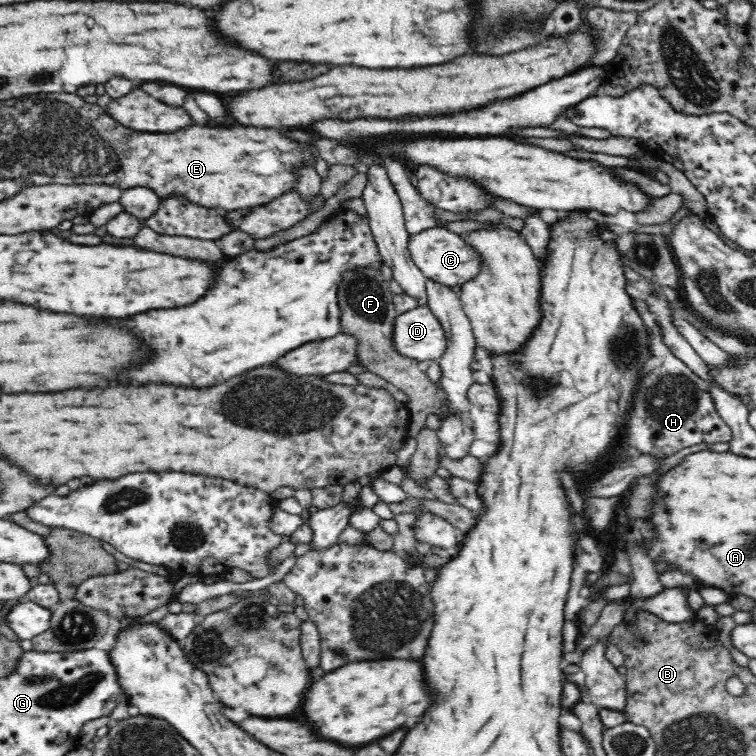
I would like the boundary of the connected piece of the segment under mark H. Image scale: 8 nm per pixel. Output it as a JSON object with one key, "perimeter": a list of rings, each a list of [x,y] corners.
{"perimeter":[[[641,294],[633,300],[633,307],[648,325],[652,355],[654,358],[664,357],[664,362],[660,368],[652,370],[642,380],[636,392],[624,438],[629,449],[632,452],[668,457],[682,448],[688,448],[700,442],[716,444],[716,442],[732,440],[731,429],[723,422],[714,407],[708,384],[696,376],[684,362],[678,360],[670,348],[664,344],[660,336],[660,327],[658,323],[650,320],[648,307],[644,304]]]}

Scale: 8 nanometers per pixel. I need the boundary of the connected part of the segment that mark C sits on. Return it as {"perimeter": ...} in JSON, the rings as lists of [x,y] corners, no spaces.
{"perimeter":[[[434,226],[408,238],[408,253],[414,264],[424,273],[427,279],[440,285],[453,287],[472,280],[480,272],[480,259],[468,243],[464,243],[461,235],[448,231],[445,227]]]}

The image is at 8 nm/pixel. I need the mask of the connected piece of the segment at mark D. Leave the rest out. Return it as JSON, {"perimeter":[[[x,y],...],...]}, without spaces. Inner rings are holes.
{"perimeter":[[[420,305],[396,316],[392,345],[401,356],[419,363],[440,359],[447,346],[438,319],[428,306]]]}

